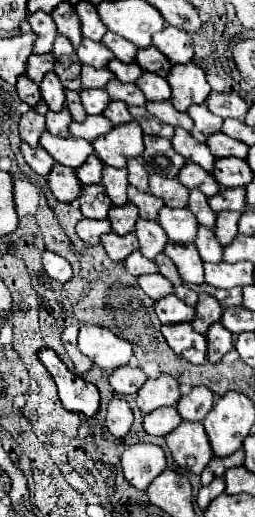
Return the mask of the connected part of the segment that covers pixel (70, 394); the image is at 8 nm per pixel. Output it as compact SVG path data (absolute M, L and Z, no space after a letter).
M40 350L40 360L46 366L46 370L52 374L52 378L58 386L60 402L66 410L84 414L88 418L98 414L100 396L98 396L98 388L94 384L88 384L80 376L74 376L52 350Z

